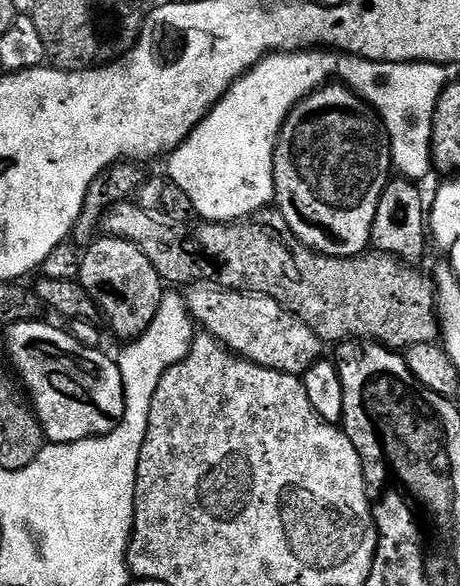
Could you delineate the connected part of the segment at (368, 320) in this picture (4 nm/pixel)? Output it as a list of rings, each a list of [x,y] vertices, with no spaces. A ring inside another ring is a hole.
[[[128,199],[119,205],[114,205],[113,208],[103,216],[101,229],[106,236],[120,237],[136,245],[136,247],[149,259],[149,263],[153,263],[153,267],[159,272],[159,276],[163,278],[164,282],[171,284],[172,281],[172,283],[175,284],[172,286],[175,287],[186,286],[188,282],[210,283],[218,285],[220,289],[234,288],[238,293],[257,293],[260,297],[268,297],[277,303],[281,303],[281,307],[285,307],[293,316],[300,317],[300,319],[325,343],[331,343],[331,341],[335,341],[334,343],[342,343],[352,339],[362,339],[364,341],[377,341],[379,344],[386,345],[387,348],[396,351],[405,351],[417,343],[432,343],[441,333],[439,315],[437,312],[435,283],[428,274],[426,277],[425,274],[418,273],[420,271],[418,268],[405,265],[395,257],[390,257],[388,253],[368,251],[357,257],[330,257],[329,255],[321,255],[317,251],[310,249],[305,243],[301,243],[301,239],[297,239],[297,235],[293,235],[289,223],[285,223],[285,215],[281,215],[281,211],[277,207],[259,209],[256,213],[250,213],[248,217],[242,217],[239,221],[208,221],[206,223],[195,223],[190,227],[182,229],[174,225],[157,223],[157,219],[153,219],[150,215],[145,215],[145,211],[141,211],[141,207],[138,203]]]

